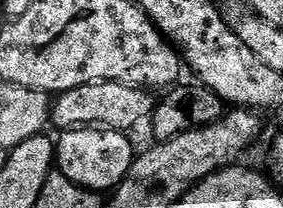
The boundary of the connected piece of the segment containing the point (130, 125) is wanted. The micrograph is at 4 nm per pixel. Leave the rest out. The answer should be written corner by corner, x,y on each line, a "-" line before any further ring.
91,82
78,88
70,88
55,99
50,110
50,122
61,131
73,128
103,128
132,132
140,121
151,119
154,98
139,86
127,86
124,82

